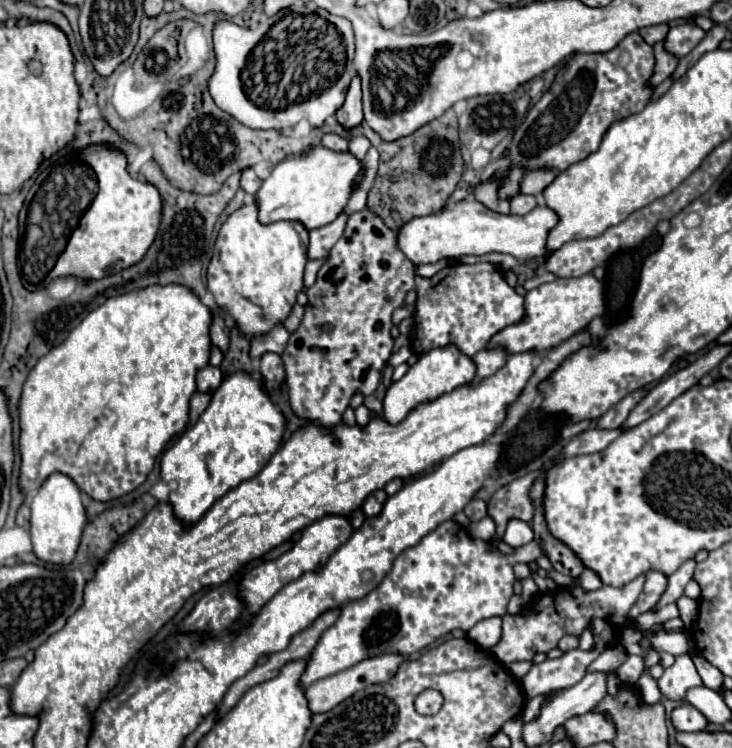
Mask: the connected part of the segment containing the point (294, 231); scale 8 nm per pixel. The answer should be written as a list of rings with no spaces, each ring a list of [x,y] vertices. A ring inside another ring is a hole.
[[[255,201],[243,205],[223,223],[207,269],[207,289],[213,293],[217,307],[235,319],[243,337],[267,335],[289,317],[303,289],[307,239],[309,235],[299,223],[279,221],[263,227],[257,221]]]

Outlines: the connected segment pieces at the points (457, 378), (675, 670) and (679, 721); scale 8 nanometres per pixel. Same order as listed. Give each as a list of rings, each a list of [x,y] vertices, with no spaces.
[[[455,347],[433,349],[429,353],[423,353],[417,359],[417,363],[413,363],[409,371],[387,389],[385,399],[383,399],[383,419],[391,425],[397,425],[421,403],[435,401],[441,395],[455,391],[455,387],[467,385],[473,377],[475,377],[475,363],[471,361],[471,357],[463,355],[461,351],[455,351]]]
[[[681,655],[675,659],[675,665],[665,669],[665,673],[657,681],[661,693],[669,701],[685,701],[685,695],[693,687],[701,687],[703,681],[691,661],[689,655]]]
[[[683,705],[673,711],[671,721],[677,731],[703,731],[707,725],[707,719],[703,713],[699,713],[693,705]]]

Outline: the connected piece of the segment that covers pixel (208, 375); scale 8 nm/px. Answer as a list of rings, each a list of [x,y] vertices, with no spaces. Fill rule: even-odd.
[[[207,365],[203,369],[197,371],[197,389],[207,393],[207,391],[215,391],[223,381],[223,373],[219,367]]]

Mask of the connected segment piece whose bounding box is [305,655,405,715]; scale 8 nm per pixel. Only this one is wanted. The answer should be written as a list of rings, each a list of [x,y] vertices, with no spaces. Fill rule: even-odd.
[[[379,655],[379,657],[365,659],[363,663],[357,663],[355,667],[349,667],[349,669],[337,673],[337,675],[331,675],[331,677],[325,677],[325,679],[315,681],[311,687],[305,689],[305,699],[307,699],[309,711],[311,711],[313,715],[317,715],[317,713],[327,713],[327,711],[331,711],[333,707],[337,707],[341,701],[345,701],[347,697],[351,697],[355,691],[367,689],[367,687],[371,687],[371,685],[387,683],[387,681],[395,675],[395,671],[397,671],[397,667],[399,667],[399,663],[401,663],[403,659],[405,659],[405,657],[401,657],[401,655]]]

